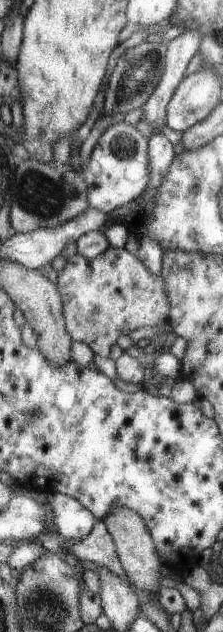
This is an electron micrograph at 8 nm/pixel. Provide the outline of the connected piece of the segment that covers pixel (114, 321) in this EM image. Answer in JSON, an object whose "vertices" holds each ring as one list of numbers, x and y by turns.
{"vertices":[[110,246,92,260,79,254,66,259,65,267,57,276,60,299,63,301,64,326,72,341,85,343,101,357,108,357,117,337,143,325,159,325,167,321,169,303,165,283,160,274,153,274,136,255,123,248]]}

